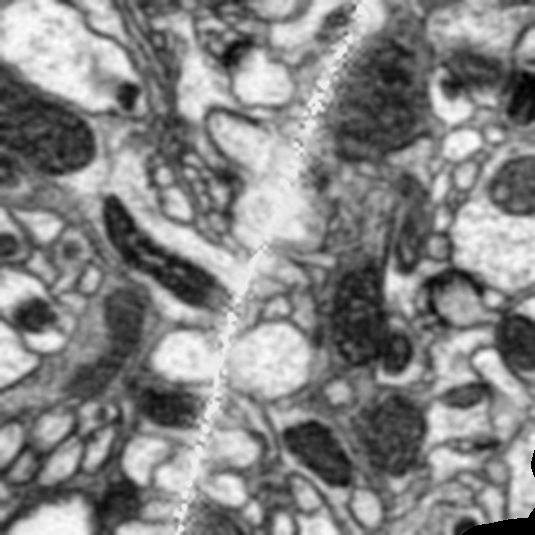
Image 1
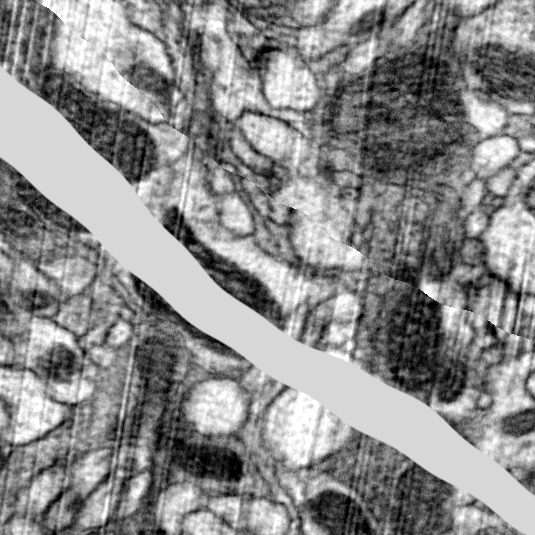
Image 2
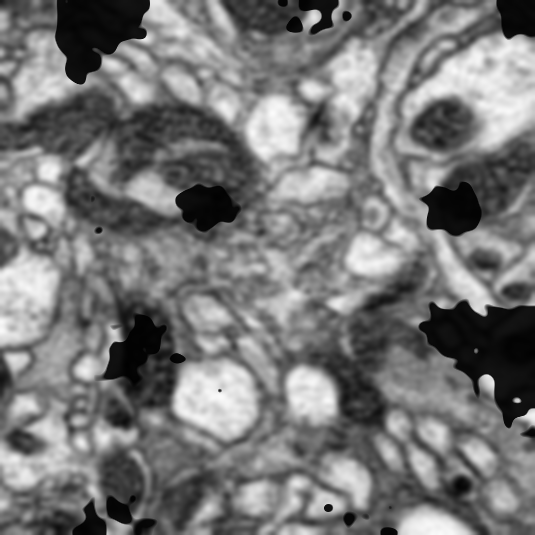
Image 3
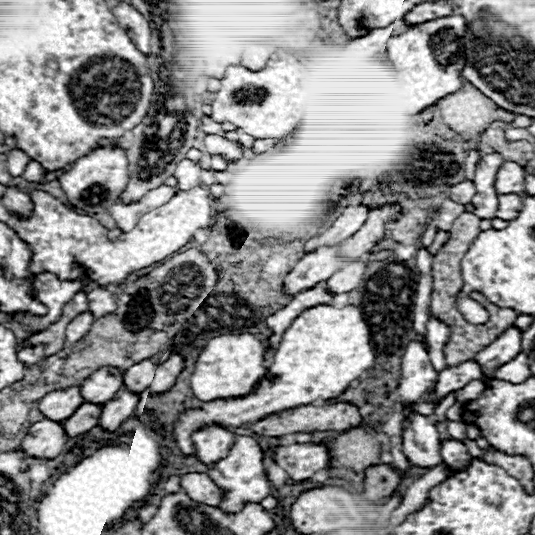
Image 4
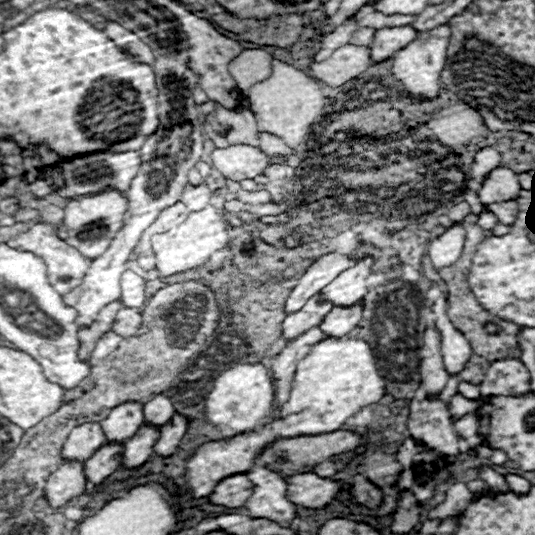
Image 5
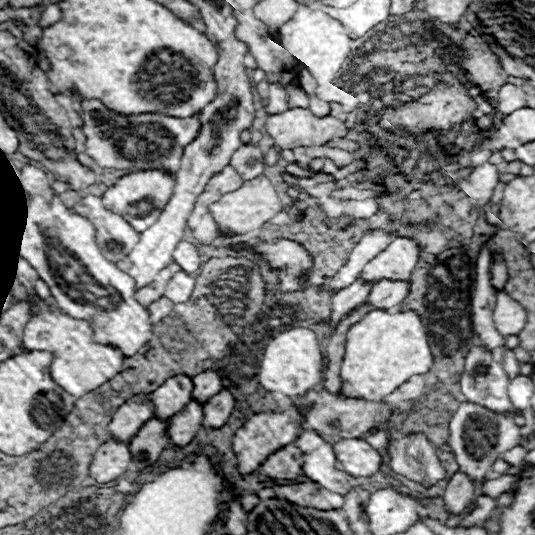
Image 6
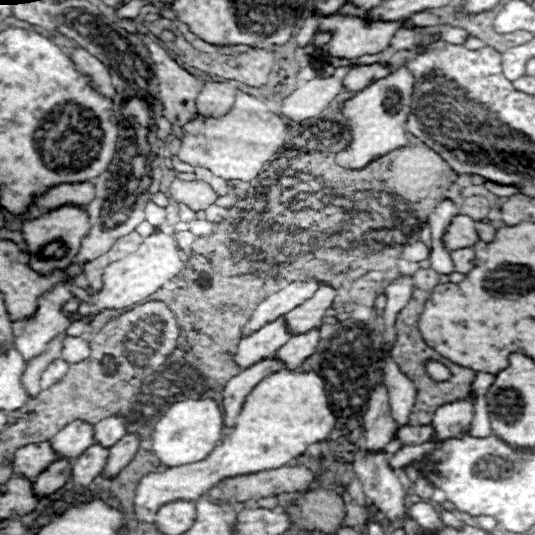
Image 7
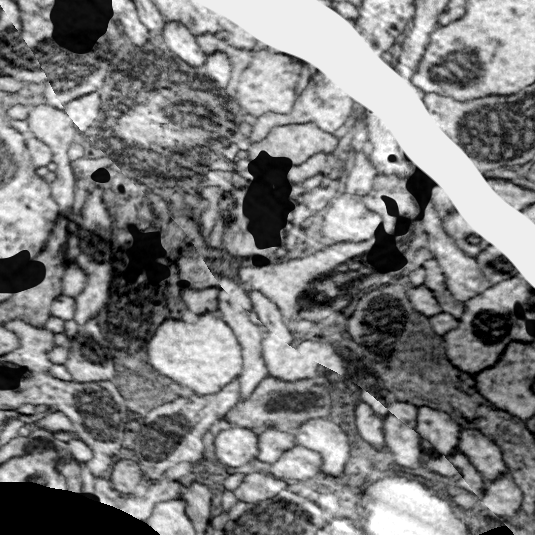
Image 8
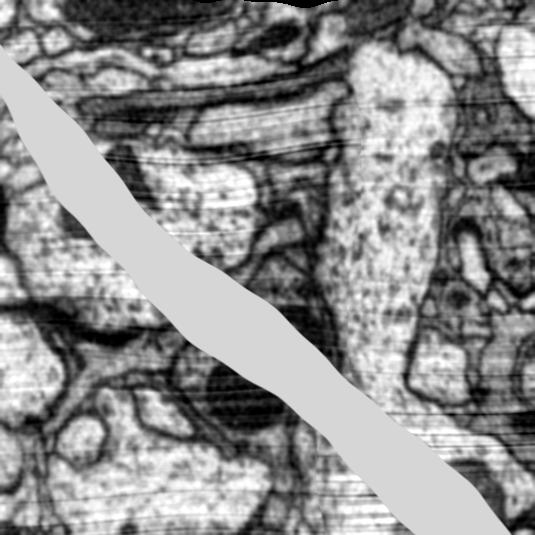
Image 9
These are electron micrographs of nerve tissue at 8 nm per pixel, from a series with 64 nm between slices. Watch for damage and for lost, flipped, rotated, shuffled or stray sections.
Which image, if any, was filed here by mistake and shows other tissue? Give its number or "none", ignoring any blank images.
9

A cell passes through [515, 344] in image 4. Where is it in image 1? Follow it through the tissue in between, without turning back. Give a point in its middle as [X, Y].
[511, 406]

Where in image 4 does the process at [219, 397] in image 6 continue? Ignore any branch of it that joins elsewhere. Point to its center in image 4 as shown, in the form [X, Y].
[163, 378]

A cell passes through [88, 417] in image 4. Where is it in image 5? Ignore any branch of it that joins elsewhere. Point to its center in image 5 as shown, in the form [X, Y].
[102, 465]

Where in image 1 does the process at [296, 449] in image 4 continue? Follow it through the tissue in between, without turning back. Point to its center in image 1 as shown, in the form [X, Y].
[235, 447]

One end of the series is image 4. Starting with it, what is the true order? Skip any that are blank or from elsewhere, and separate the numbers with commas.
4, 7, 5, 6, 3, 8, 2, 1

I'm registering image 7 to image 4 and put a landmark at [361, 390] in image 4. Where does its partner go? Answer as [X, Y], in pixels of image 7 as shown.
[324, 451]

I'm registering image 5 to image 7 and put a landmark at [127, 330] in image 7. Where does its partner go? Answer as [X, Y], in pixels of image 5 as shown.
[176, 302]

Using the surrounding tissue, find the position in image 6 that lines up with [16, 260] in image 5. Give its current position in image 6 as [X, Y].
[68, 228]

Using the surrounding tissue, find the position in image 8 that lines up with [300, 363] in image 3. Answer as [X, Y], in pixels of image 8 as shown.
[303, 343]

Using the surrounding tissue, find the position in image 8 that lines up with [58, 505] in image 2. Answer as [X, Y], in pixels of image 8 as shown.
[474, 474]

